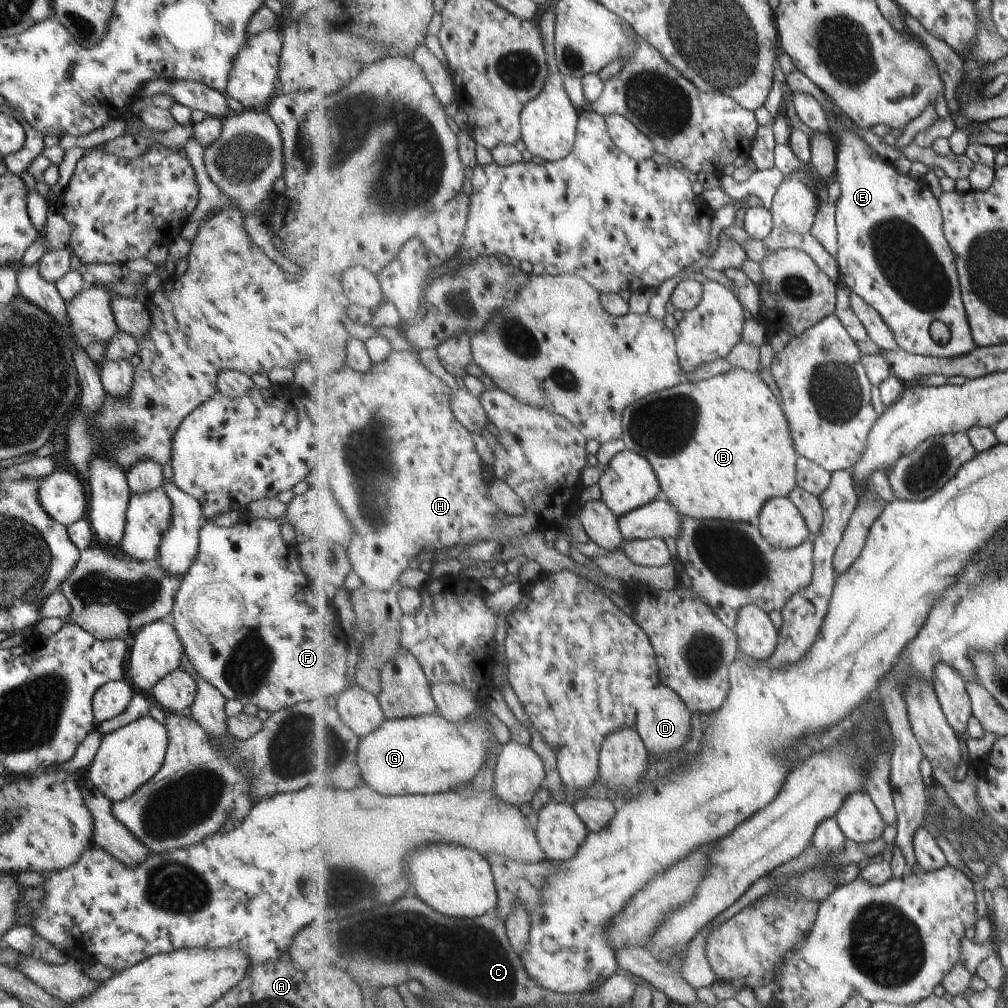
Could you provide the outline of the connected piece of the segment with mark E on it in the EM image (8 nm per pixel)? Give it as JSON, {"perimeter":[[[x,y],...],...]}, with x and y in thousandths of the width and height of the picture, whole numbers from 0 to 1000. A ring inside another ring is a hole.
{"perimeter":[[[828,103],[828,113],[824,117],[823,129],[828,129],[830,136],[826,136],[830,142],[829,157],[830,169],[829,175],[834,183],[834,197],[831,199],[831,208],[829,211],[829,220],[831,223],[832,244],[833,248],[830,254],[831,264],[833,265],[833,274],[836,283],[845,289],[845,291],[854,294],[863,304],[866,304],[876,315],[878,319],[884,323],[888,335],[894,346],[906,352],[916,354],[929,354],[938,356],[947,356],[951,353],[959,353],[969,345],[967,333],[963,329],[961,322],[961,313],[955,299],[955,290],[952,280],[949,256],[947,250],[943,246],[941,238],[936,227],[936,210],[932,197],[926,194],[924,187],[918,183],[916,178],[904,177],[902,173],[892,171],[890,166],[874,157],[871,151],[868,151],[854,135],[852,135],[852,126]]]}

